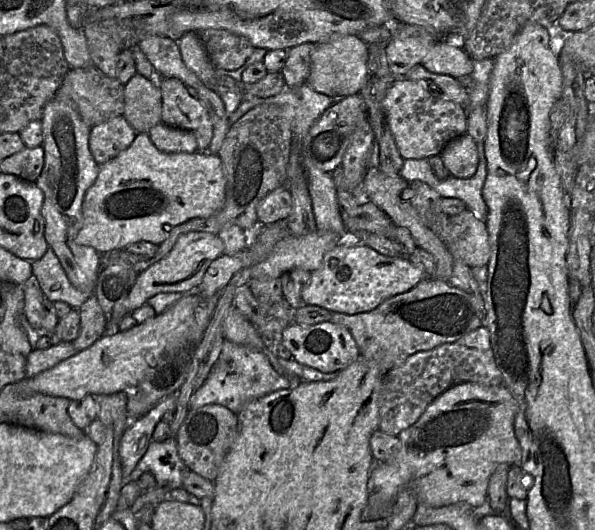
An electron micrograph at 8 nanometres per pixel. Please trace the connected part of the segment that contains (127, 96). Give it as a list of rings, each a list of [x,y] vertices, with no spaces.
[[[138,72],[127,82],[124,88],[123,116],[137,133],[147,133],[162,122],[162,94],[156,78],[148,79]]]

